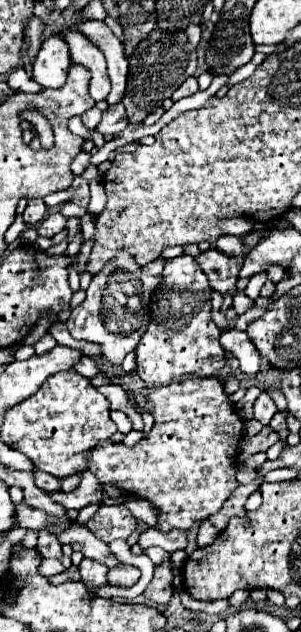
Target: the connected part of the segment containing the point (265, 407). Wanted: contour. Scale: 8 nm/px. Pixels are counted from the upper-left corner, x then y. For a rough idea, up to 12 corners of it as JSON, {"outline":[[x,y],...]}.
{"outline":[[262,391],[254,403],[254,419],[268,425],[276,415],[274,401]]}

